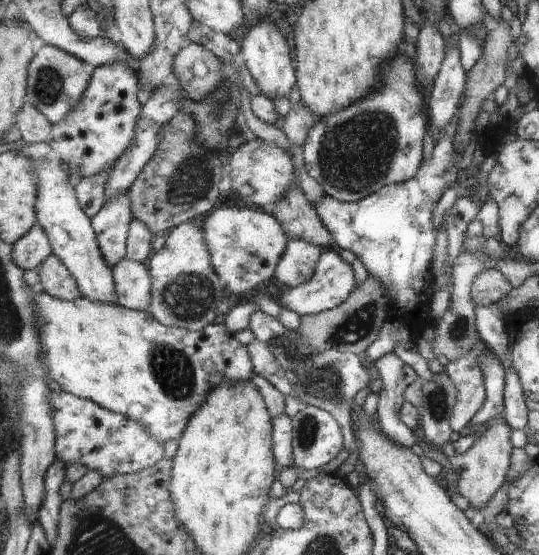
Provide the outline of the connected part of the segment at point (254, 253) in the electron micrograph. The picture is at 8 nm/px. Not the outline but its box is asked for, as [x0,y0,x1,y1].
[203,207,289,297]

